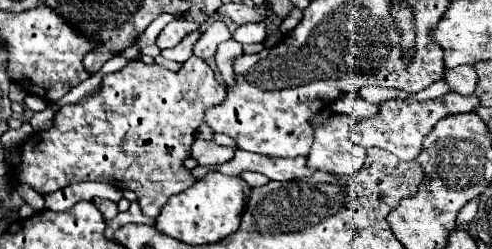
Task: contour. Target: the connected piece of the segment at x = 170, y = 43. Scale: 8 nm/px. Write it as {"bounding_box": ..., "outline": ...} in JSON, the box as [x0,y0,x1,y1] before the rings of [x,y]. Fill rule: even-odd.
{"bounding_box":[156,20,200,50],"outline":[[[174,20],[174,22],[170,22],[170,24],[160,32],[160,36],[156,38],[156,46],[158,46],[160,50],[174,48],[174,46],[178,46],[178,44],[184,40],[184,36],[188,36],[190,32],[194,32],[194,30],[198,30],[198,28],[200,28],[200,26],[198,26],[196,22]]]}

